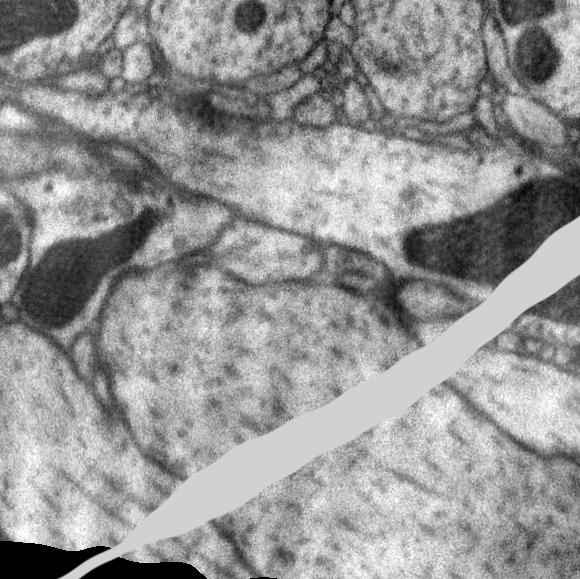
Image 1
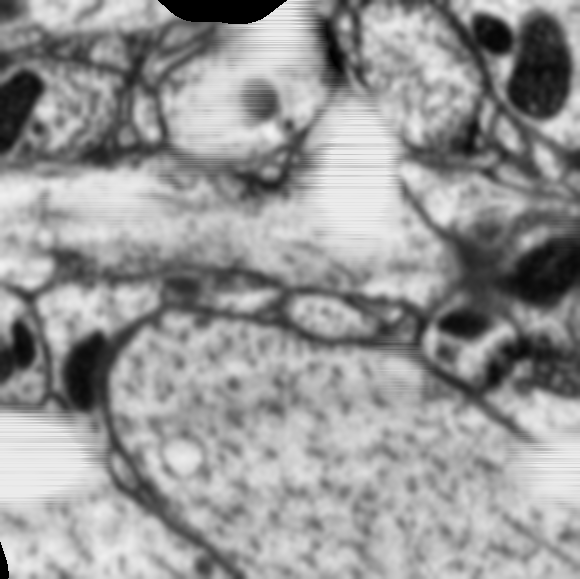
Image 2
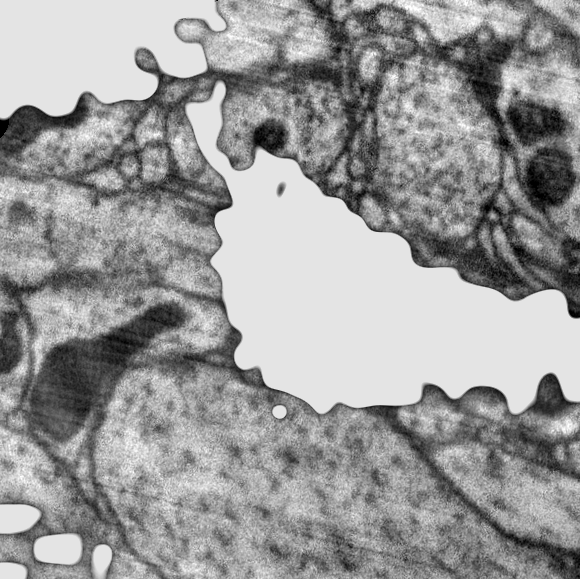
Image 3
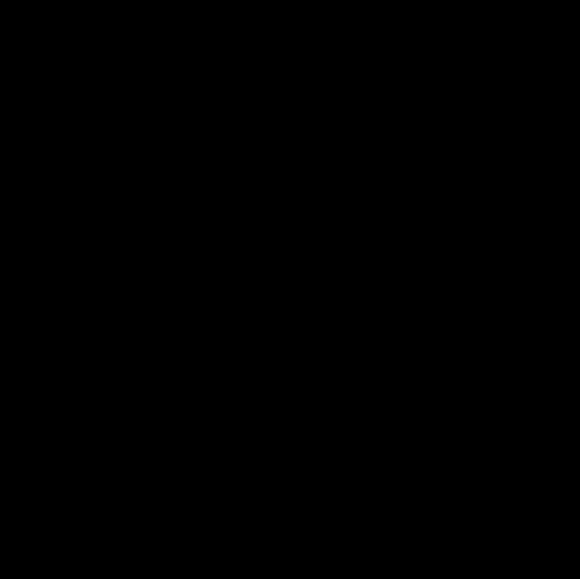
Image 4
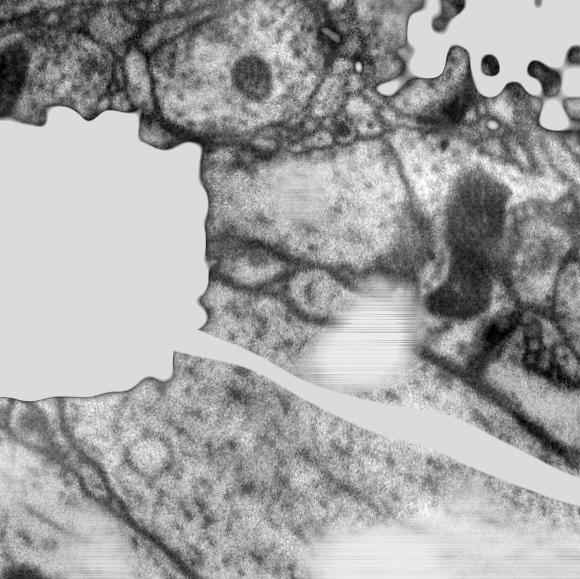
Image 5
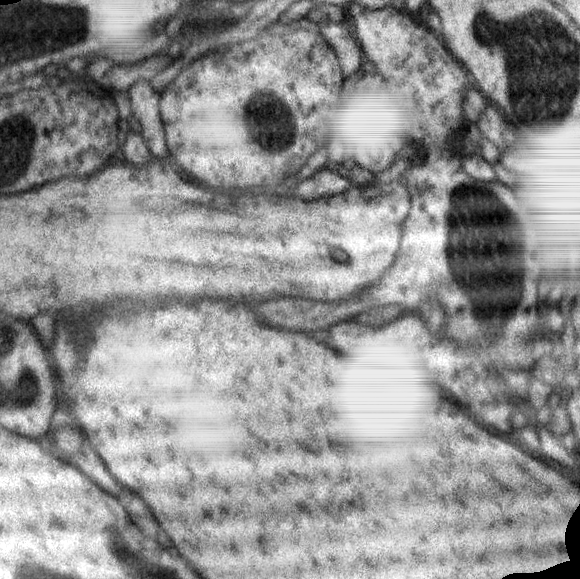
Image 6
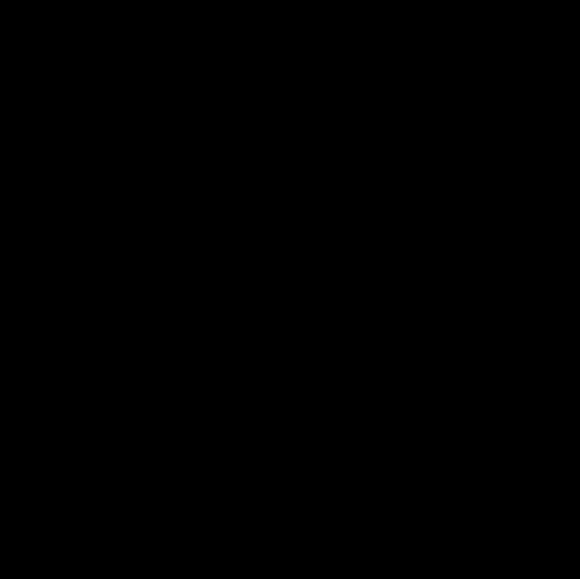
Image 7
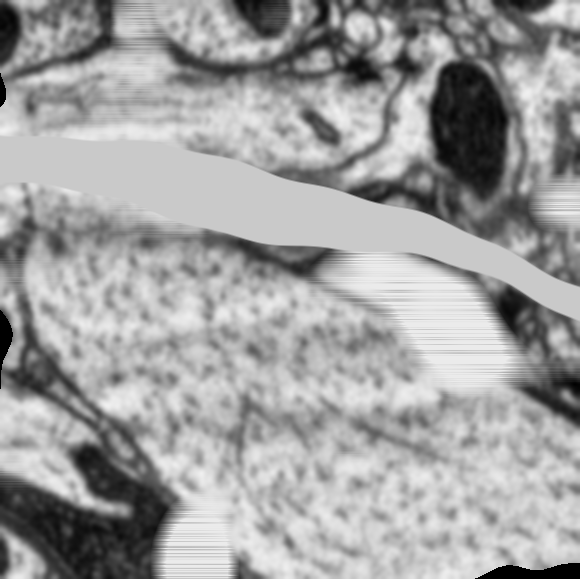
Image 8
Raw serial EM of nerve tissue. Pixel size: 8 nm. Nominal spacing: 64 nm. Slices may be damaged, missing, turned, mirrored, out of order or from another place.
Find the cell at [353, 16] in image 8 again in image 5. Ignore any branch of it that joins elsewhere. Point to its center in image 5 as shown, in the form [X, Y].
[364, 114]

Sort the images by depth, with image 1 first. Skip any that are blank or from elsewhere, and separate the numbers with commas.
1, 3, 2, 5, 6, 8

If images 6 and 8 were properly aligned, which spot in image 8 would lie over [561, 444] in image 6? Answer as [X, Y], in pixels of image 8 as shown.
[536, 368]

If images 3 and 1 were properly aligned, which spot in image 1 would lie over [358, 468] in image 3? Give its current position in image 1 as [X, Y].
[358, 352]

